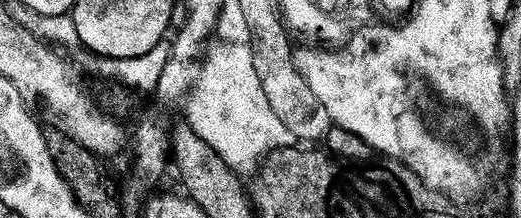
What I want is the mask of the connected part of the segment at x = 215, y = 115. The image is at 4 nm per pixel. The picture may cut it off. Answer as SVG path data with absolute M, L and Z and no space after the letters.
M224 41L211 44L198 66L198 74L194 80L194 86L185 98L185 105L185 124L192 126L196 135L200 135L200 139L204 139L204 143L208 143L212 151L221 155L224 163L228 163L235 171L241 171L243 174L244 172L253 174L275 149L291 144L292 138L287 127L284 127L284 123L276 117L271 104L268 103L267 96L264 95L264 88L253 66L249 45Z

